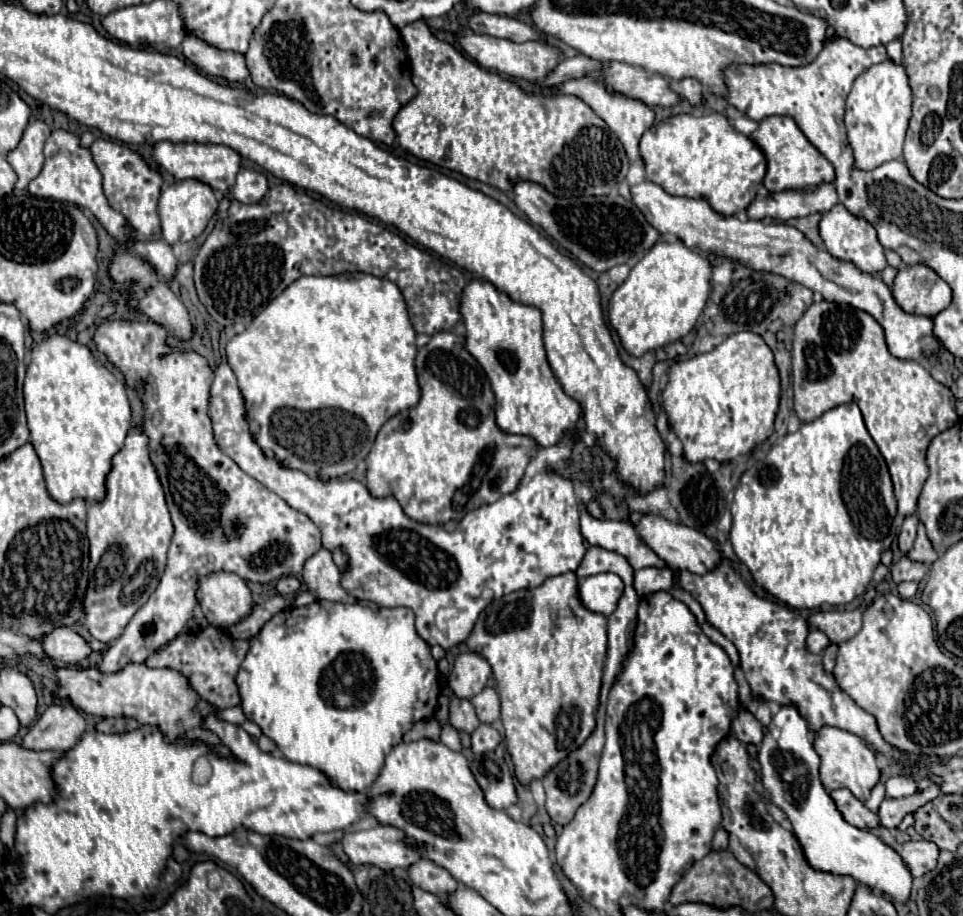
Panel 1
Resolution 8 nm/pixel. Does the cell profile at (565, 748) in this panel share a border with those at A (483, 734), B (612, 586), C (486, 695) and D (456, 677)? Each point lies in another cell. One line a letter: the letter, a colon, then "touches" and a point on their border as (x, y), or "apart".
A: touches (502, 735)
B: touches (585, 606)
C: touches (499, 701)
D: touches (486, 660)

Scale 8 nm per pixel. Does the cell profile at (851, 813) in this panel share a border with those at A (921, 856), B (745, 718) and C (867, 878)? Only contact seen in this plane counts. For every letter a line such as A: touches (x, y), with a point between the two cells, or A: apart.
A: apart
B: apart
C: touches (842, 814)

